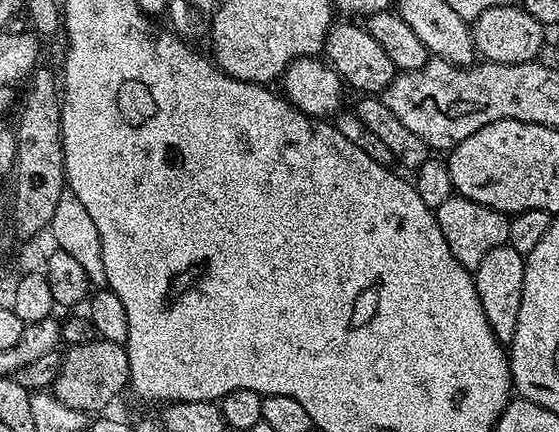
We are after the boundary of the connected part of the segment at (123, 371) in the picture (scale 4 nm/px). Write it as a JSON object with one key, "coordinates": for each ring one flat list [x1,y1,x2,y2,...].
{"coordinates":[[93,339,83,345,74,345,61,358,58,377,52,386,54,396,68,407,87,415,98,415,106,409,130,384,130,368,125,344]]}

